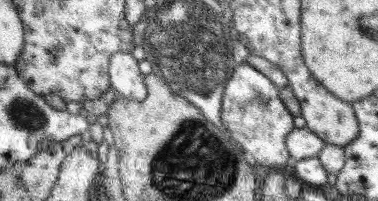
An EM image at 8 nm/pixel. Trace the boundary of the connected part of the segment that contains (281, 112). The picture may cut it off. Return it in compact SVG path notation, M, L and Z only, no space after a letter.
M243 62L234 70L224 90L224 104L221 105L222 124L230 130L230 137L236 140L247 156L263 170L283 170L291 166L286 138L294 130L292 112L280 97L280 88L262 71Z

